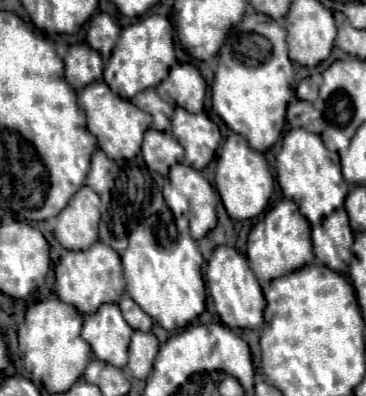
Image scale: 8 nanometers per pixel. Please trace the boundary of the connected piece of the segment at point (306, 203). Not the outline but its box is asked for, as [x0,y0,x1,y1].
[276,128,350,226]

